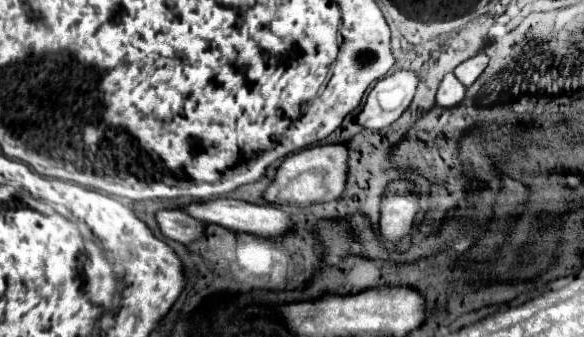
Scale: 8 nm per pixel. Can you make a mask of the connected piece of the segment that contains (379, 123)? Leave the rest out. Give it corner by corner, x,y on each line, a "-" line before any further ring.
408,70
378,80
356,116
358,124
362,128
372,130
382,130
394,124
414,98
416,84
418,84
416,72

